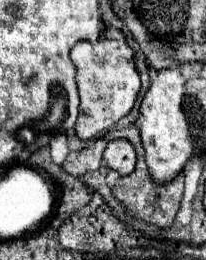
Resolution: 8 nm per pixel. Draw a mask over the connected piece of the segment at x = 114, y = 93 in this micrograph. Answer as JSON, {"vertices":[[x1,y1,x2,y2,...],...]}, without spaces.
{"vertices":[[105,27,97,43,75,43,75,47,71,49,71,59,77,67,75,79,81,97,75,131,79,139,91,141,105,133,109,127,113,127,121,117,125,117,133,109,133,103,141,89,141,77,135,67,135,51,129,47,123,31,115,27]]}

